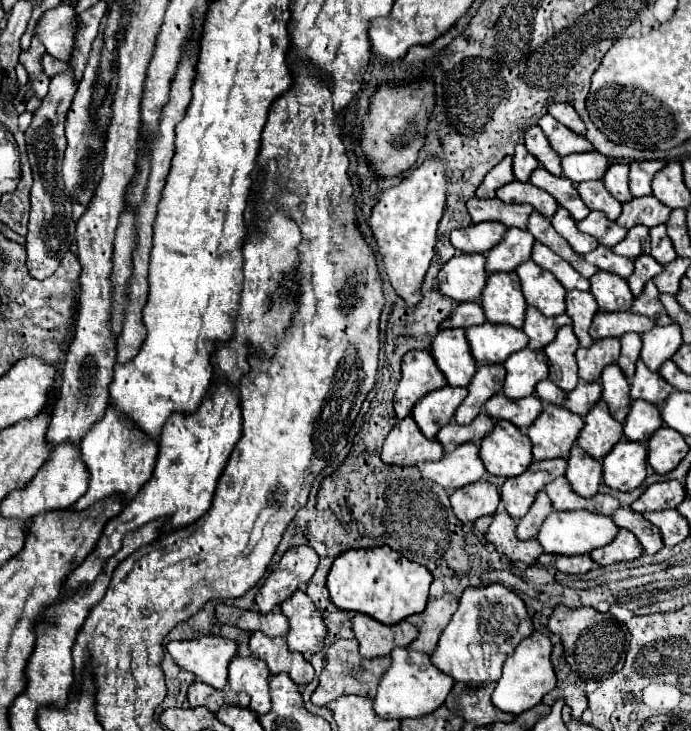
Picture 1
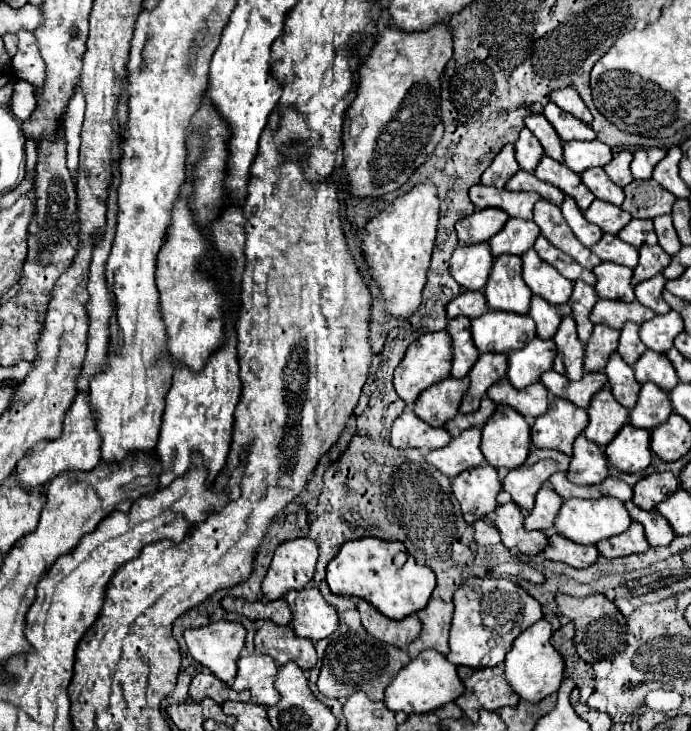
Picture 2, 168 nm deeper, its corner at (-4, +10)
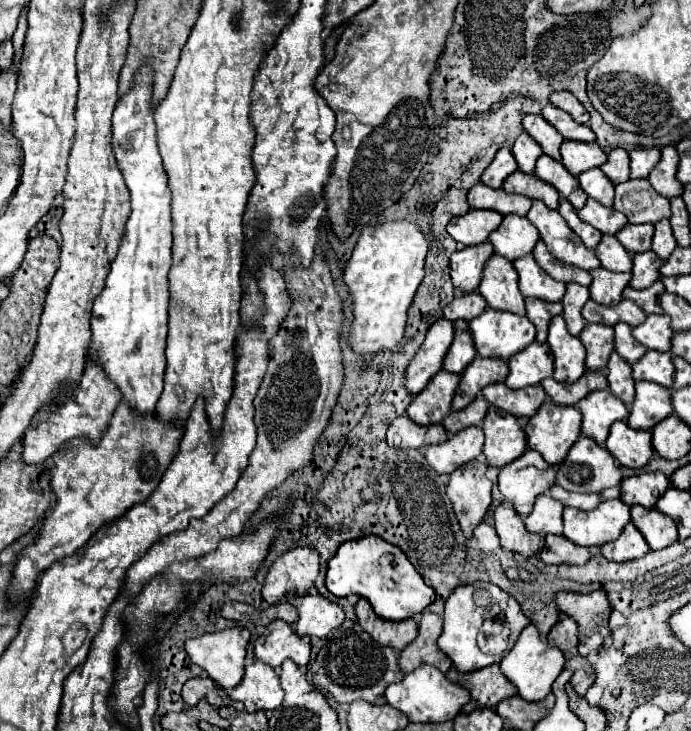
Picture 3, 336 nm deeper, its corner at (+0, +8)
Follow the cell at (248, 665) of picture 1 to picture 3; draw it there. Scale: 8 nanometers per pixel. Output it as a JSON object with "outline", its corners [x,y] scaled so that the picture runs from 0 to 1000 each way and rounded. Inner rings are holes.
{"outline":[[[368,904],[356,912],[353,929],[333,945],[336,959],[350,959],[356,973],[388,973],[399,970],[411,956],[411,943],[405,940],[402,923],[394,912],[379,904]]]}

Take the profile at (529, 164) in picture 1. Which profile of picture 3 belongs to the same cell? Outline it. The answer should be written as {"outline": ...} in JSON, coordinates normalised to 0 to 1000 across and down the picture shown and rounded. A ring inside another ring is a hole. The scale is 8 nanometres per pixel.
{"outline":[[[755,182],[747,190],[747,196],[741,201],[741,209],[744,209],[744,218],[747,218],[753,234],[773,237],[773,226],[776,226],[776,218],[784,212],[784,201],[770,187]]]}

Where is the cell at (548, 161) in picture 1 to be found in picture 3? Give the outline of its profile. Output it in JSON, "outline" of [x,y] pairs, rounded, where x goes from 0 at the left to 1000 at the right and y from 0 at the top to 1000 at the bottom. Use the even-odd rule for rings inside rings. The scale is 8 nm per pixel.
{"outline":[[[761,157],[755,163],[755,171],[758,171],[758,179],[773,193],[779,193],[779,198],[784,201],[784,207],[793,215],[810,220],[810,198],[816,193],[816,187],[784,157]]]}

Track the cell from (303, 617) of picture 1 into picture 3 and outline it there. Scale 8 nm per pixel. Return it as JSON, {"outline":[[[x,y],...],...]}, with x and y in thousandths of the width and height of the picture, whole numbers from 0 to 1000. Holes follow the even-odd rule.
{"outline":[[[417,811],[414,819],[431,833],[431,850],[425,852],[425,863],[431,869],[472,871],[498,850],[495,830],[469,819],[466,814],[434,817],[428,811]]]}

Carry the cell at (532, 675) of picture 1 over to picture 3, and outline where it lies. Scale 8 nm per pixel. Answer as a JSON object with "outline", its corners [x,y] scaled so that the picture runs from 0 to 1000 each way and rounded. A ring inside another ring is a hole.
{"outline":[[[767,852],[753,866],[747,882],[724,904],[724,915],[750,940],[750,951],[755,956],[761,956],[761,959],[784,959],[796,948],[796,940],[805,932],[805,926],[810,923],[810,918],[816,915],[816,904],[819,902],[816,902],[813,891],[805,888],[805,885],[793,885],[793,880],[781,874],[779,860]]]}

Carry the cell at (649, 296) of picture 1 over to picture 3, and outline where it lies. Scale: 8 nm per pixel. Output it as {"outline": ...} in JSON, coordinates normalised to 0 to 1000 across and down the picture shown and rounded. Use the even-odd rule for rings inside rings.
{"outline":[[[952,382],[944,393],[935,393],[935,395],[915,395],[915,393],[906,393],[903,395],[903,406],[906,409],[915,409],[920,417],[926,417],[935,428],[958,428],[958,420],[952,415],[952,406],[961,401],[961,390],[958,384]]]}

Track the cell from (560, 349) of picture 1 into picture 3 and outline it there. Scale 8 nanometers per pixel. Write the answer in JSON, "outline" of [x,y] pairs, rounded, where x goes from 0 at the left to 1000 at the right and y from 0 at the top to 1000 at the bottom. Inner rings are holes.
{"outline":[[[808,431],[793,450],[793,472],[802,483],[802,518],[810,524],[831,524],[848,508],[848,477],[836,461],[825,458],[816,436]]]}

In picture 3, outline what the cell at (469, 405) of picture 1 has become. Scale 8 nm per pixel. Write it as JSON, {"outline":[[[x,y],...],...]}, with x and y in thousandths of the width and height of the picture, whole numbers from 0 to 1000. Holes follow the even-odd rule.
{"outline":[[[689,488],[671,508],[669,508],[669,518],[660,529],[657,538],[657,549],[654,549],[654,560],[666,562],[674,554],[680,554],[686,549],[686,543],[712,524],[724,524],[729,521],[735,513],[735,499],[729,491],[706,491],[706,488]]]}

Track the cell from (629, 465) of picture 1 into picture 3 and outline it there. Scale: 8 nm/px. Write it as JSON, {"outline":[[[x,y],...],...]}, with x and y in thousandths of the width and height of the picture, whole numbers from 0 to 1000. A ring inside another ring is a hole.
{"outline":[[[891,576],[883,584],[883,595],[877,601],[877,614],[909,642],[932,639],[946,614],[941,606],[941,590],[920,590],[909,584],[903,576]]]}

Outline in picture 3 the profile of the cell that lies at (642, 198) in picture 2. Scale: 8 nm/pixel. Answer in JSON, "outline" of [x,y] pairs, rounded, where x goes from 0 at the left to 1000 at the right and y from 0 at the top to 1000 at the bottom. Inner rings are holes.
{"outline":[[[909,245],[891,253],[891,289],[903,291],[912,305],[949,305],[971,297],[970,275],[952,267],[938,245]]]}

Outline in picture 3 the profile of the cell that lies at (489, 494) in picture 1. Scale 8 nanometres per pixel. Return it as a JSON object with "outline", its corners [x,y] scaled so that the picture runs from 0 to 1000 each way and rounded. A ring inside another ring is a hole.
{"outline":[[[698,631],[674,633],[651,650],[645,666],[674,737],[683,735],[686,721],[700,710],[712,688],[712,658],[703,653],[703,642],[706,636]]]}

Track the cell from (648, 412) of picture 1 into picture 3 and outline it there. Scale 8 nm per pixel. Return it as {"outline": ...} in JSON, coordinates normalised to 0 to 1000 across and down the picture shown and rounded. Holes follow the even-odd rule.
{"outline":[[[944,521],[920,524],[920,543],[912,557],[909,581],[915,587],[944,587],[949,579],[973,568],[970,532],[955,529]]]}

